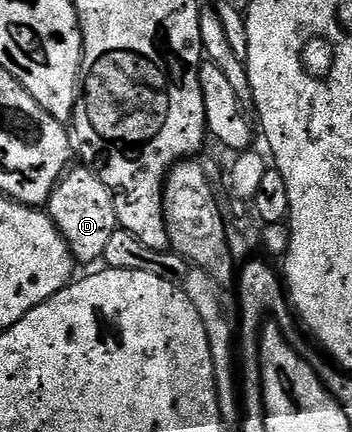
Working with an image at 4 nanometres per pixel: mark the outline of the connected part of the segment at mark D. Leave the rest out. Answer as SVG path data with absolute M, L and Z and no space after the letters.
M85 166L71 167L58 181L50 196L48 215L60 230L68 250L79 265L99 263L104 246L108 246L112 234L119 231L114 193L108 190L108 186L104 186L104 182L100 182L92 169Z

